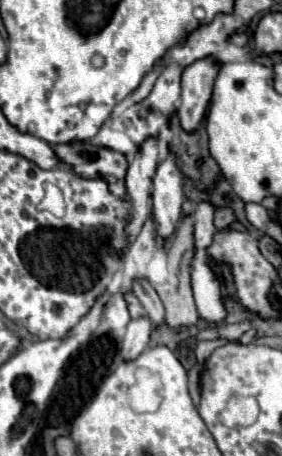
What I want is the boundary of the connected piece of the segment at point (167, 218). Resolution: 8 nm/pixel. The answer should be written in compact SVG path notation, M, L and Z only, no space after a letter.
M169 153L157 167L153 177L153 221L155 235L161 241L169 241L175 235L177 223L181 219L183 205L183 177L177 169L175 155Z

